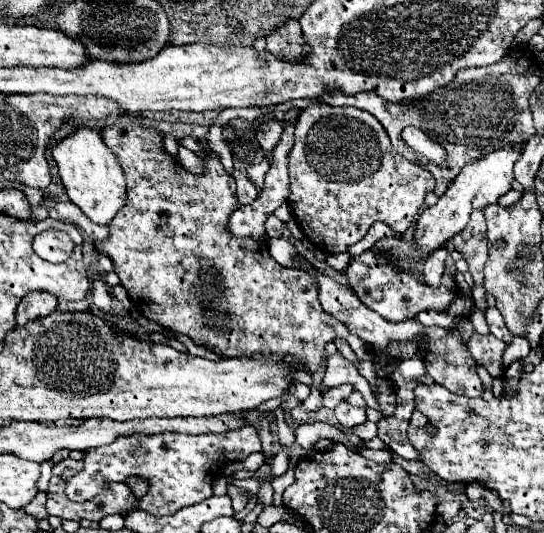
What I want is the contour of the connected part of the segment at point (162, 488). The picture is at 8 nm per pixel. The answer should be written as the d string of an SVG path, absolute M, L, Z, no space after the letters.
M248 411L234 413L242 425L224 433L206 435L182 435L182 433L160 433L160 435L120 435L110 445L86 449L82 457L82 471L72 475L66 483L66 495L70 501L86 501L100 495L110 483L126 483L130 477L142 477L148 481L148 493L140 499L138 509L154 515L172 515L186 505L194 505L200 499L212 495L212 479L230 463L242 461L254 451L262 451L256 427L248 421Z

